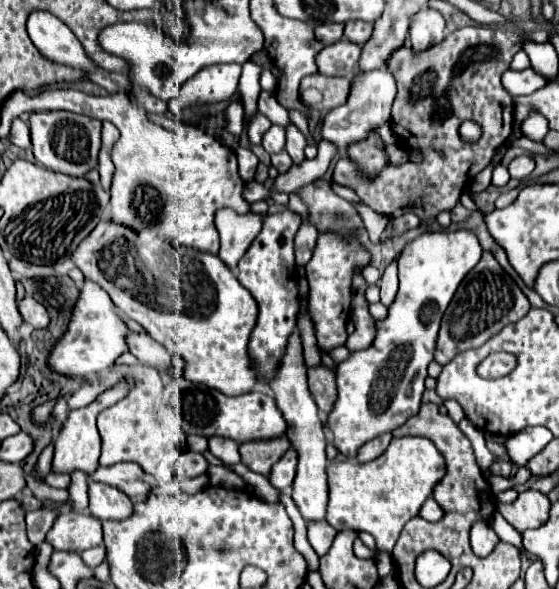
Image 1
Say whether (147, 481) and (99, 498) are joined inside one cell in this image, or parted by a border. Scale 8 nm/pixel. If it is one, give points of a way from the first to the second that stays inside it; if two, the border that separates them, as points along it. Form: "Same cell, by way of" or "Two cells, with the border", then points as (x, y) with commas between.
Two cells, with the border (89, 483), (97, 482), (107, 484), (108, 486), (113, 486), (114, 488), (118, 488), (118, 490), (124, 492), (126, 496), (129, 496), (134, 501)

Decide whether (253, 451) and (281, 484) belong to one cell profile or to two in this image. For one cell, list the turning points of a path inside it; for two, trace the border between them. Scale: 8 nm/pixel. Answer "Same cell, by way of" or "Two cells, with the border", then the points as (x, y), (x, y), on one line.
Two cells, with the border (267, 477), (269, 476), (270, 470), (273, 468), (273, 465), (276, 462), (278, 462), (278, 460), (280, 460), (280, 458), (291, 447)

